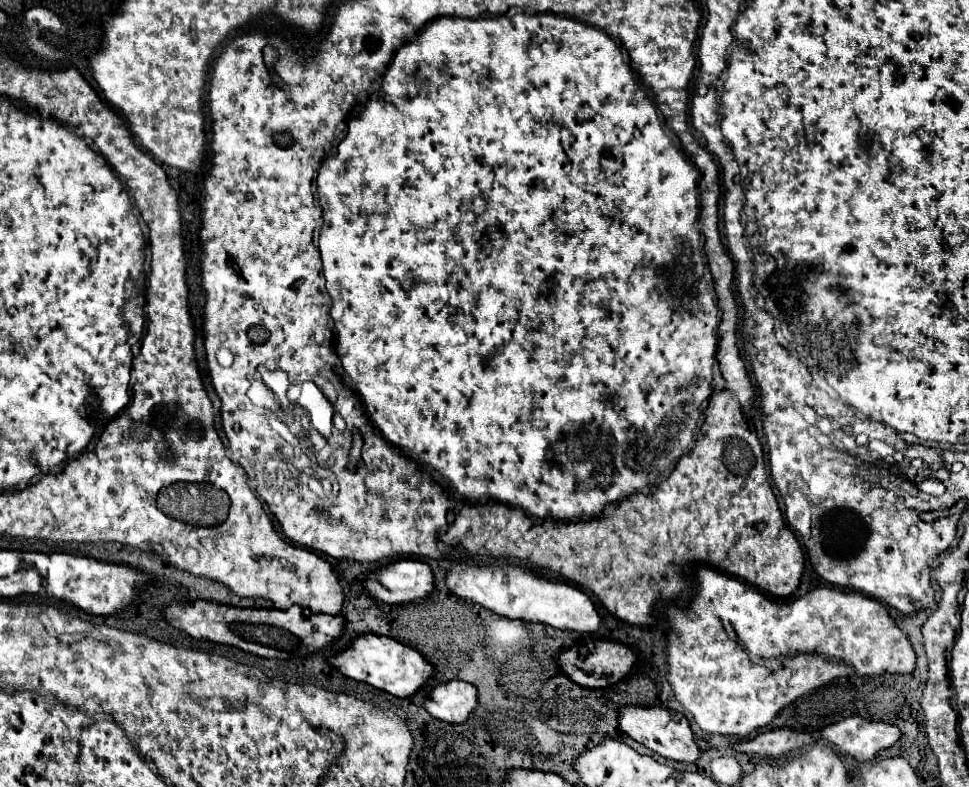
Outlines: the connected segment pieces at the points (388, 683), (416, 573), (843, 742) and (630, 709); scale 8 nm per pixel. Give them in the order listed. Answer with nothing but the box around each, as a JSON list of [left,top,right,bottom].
[[330,634,434,698],[364,558,434,604],[822,716,900,762],[620,706,700,762]]

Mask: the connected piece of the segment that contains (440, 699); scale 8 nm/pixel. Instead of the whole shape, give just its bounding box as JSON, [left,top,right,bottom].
[424,680,478,724]

